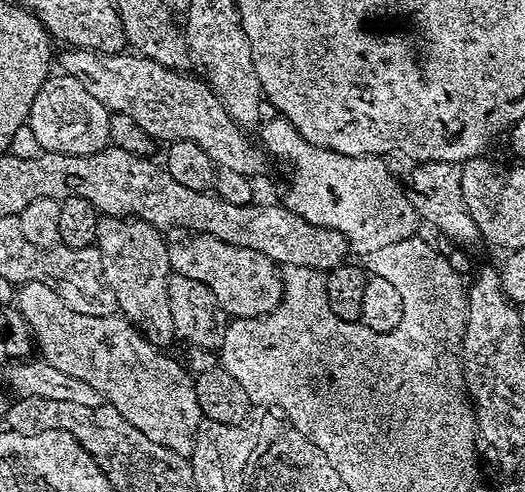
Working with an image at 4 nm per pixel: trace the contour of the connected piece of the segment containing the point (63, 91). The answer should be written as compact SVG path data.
M66 75L55 76L48 76L33 99L29 124L37 141L49 153L89 155L105 149L109 145L109 110L89 95L85 83Z

